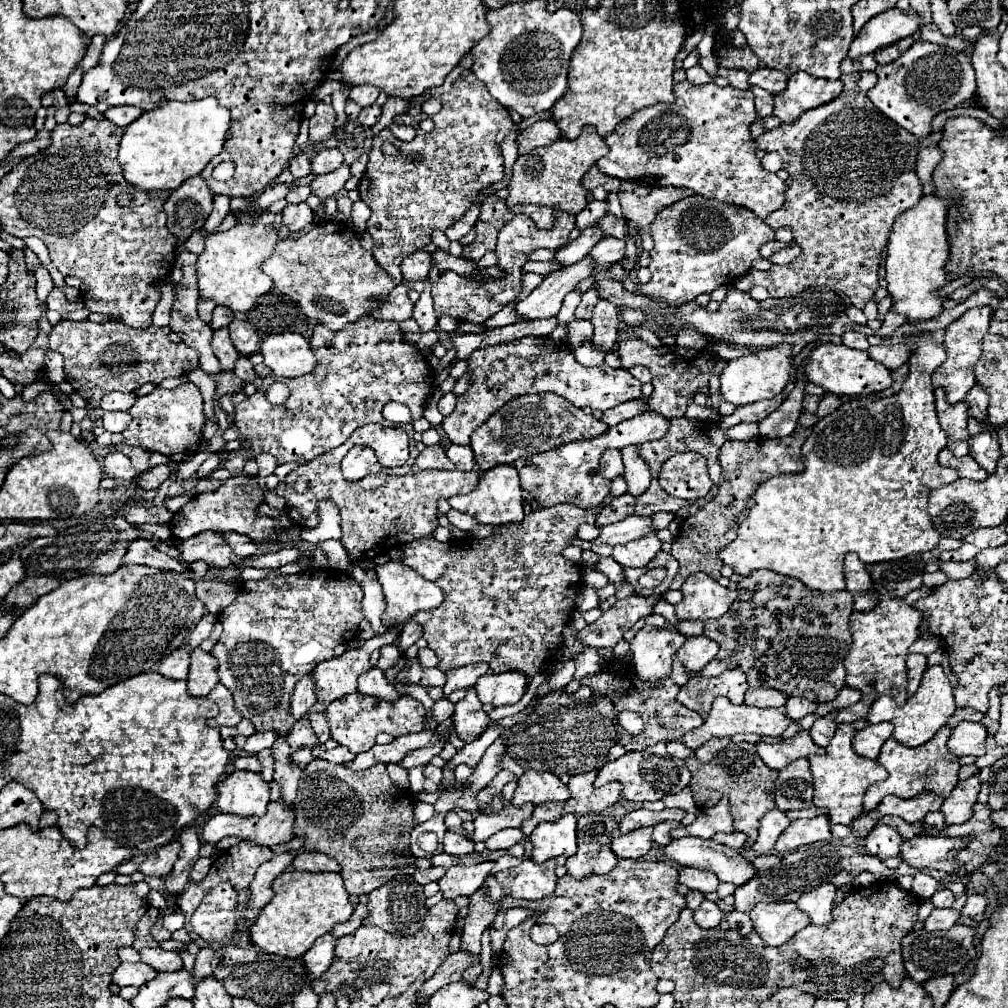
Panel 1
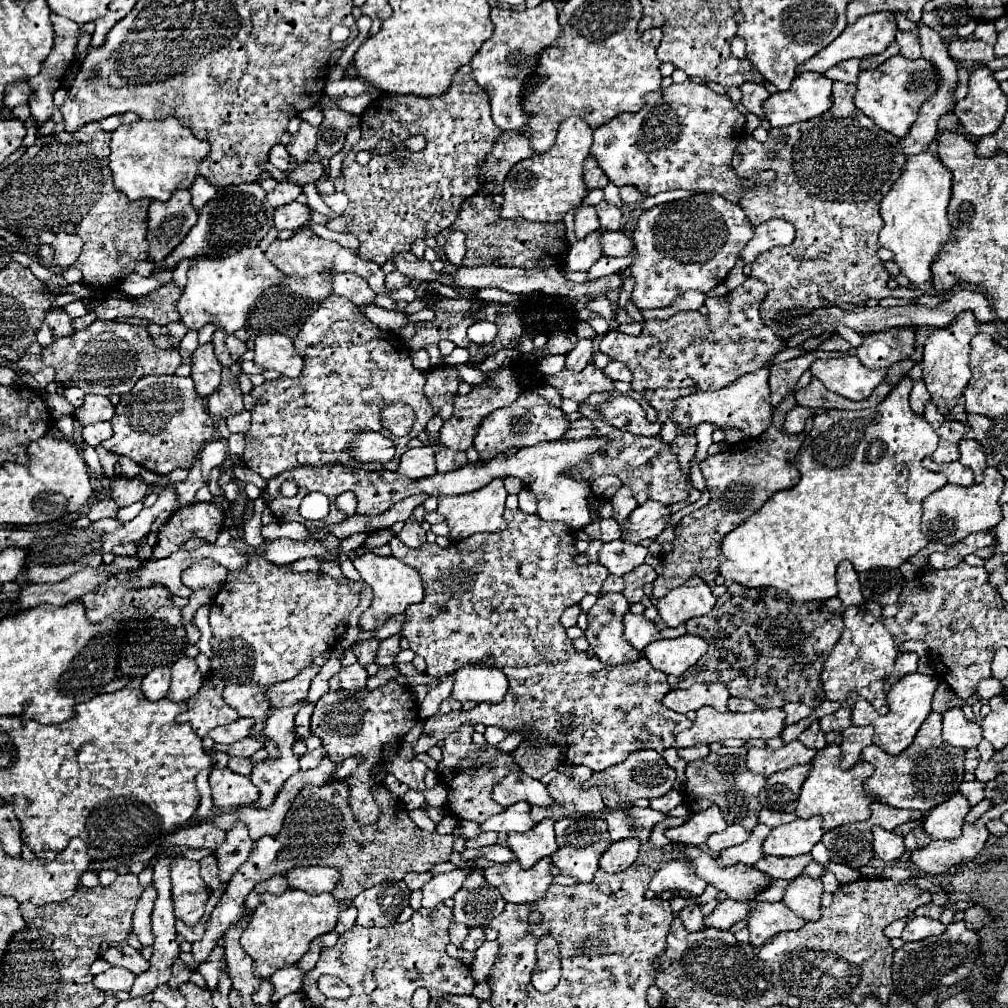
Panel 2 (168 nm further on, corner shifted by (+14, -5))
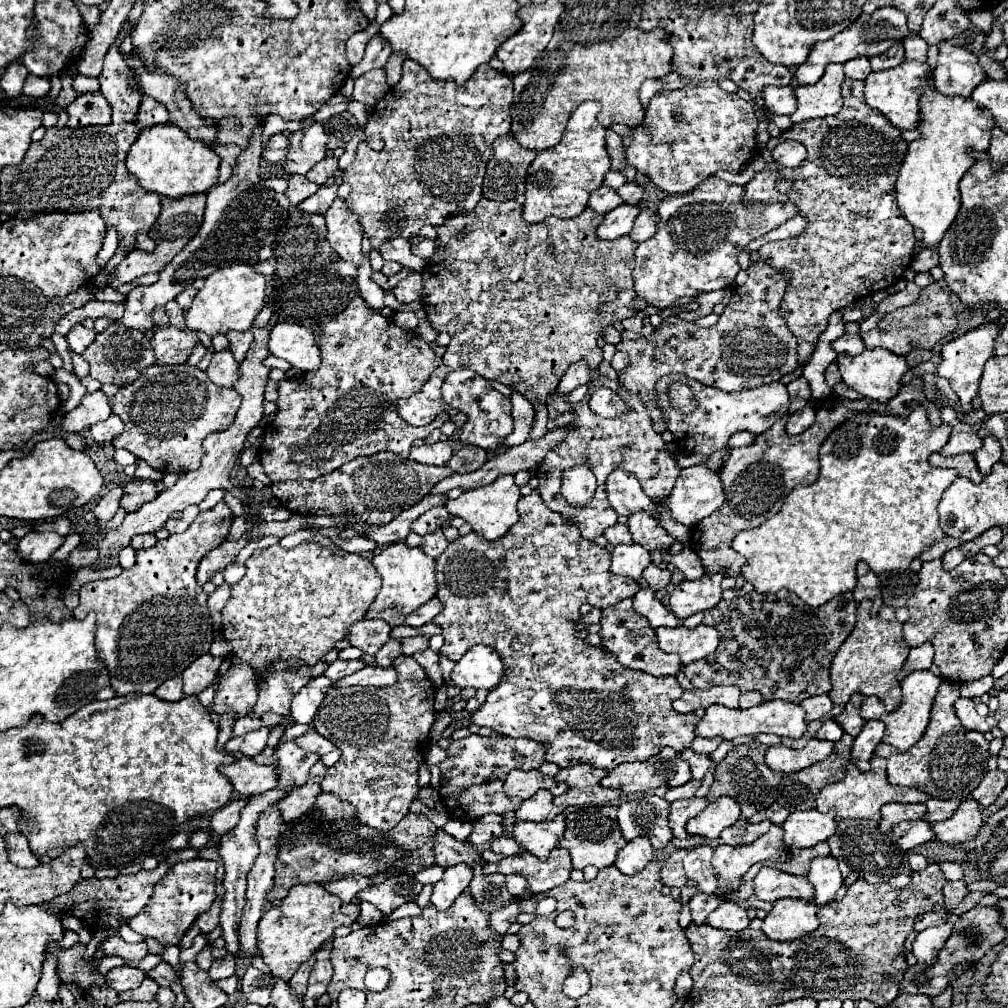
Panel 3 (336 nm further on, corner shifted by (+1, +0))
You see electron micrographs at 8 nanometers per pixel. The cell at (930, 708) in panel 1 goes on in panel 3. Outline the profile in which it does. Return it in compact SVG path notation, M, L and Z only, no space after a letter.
M930 670L926 672L912 672L908 674L904 680L902 680L902 704L894 710L894 712L886 712L880 702L874 704L878 698L866 698L862 708L860 708L860 716L864 720L872 720L874 718L874 712L880 712L880 718L884 724L886 724L886 732L884 732L884 738L882 742L894 746L898 752L906 752L908 748L912 748L924 734L926 726L928 726L928 720L930 720L930 708L932 708L932 702L934 702L934 694L938 692L938 686L940 686L942 678L940 676L934 676Z

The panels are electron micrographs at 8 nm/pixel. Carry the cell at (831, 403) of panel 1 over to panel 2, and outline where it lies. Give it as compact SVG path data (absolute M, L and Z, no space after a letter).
M795 407L793 411L789 411L787 419L785 419L785 431L787 433L801 433L807 419L813 417L813 411L809 407Z

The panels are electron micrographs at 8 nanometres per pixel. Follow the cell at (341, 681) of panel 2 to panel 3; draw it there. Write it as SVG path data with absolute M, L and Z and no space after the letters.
M334 660L332 664L328 664L328 668L326 668L324 674L326 674L332 682L338 682L340 678L350 676L350 674L362 670L364 666L366 666L366 664L364 664L362 660Z

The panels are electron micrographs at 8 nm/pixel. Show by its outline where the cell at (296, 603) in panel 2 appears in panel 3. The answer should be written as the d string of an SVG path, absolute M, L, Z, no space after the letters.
M302 542L296 548L274 544L264 550L254 550L246 560L246 574L232 586L232 594L222 610L224 638L232 644L232 652L250 662L256 670L264 670L268 662L278 658L300 658L304 664L316 664L338 640L346 636L346 628L362 620L378 594L380 578L374 574L372 562L362 554L334 554L330 548L316 542Z

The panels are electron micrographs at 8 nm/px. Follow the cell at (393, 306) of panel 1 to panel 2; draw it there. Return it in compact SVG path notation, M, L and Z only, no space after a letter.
M337 275L337 279L333 279L333 289L335 295L347 297L357 307L373 305L375 299L373 291L369 291L369 285L357 275Z

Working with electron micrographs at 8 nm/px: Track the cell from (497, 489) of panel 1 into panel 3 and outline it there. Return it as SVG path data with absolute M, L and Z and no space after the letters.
M508 474L508 476L498 476L488 486L466 490L458 498L448 500L446 510L450 512L450 516L464 518L464 522L468 522L472 526L472 530L476 534L480 534L482 538L498 540L510 530L510 526L514 526L514 522L518 522L518 512L516 512L518 498L520 498L520 490L518 490L518 486L514 482L514 476Z

